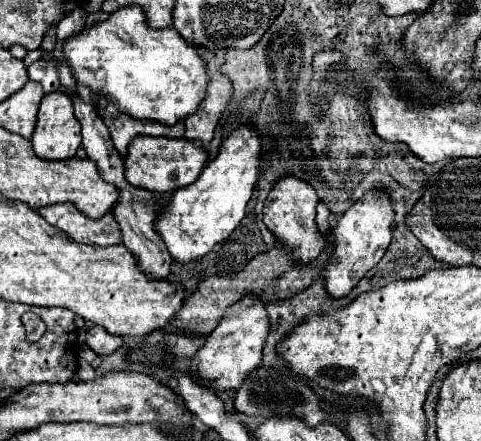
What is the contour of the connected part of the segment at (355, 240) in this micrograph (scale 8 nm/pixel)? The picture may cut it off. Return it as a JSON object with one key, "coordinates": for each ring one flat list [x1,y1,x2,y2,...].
{"coordinates":[[372,188,368,190,358,202,354,202,336,222,334,228,334,254,328,260,328,266,324,268,324,280,326,290,334,298,346,296,358,280,380,262,384,256,390,240,392,240,392,228,394,228,394,210,392,202,388,200,390,194,386,188]]}

